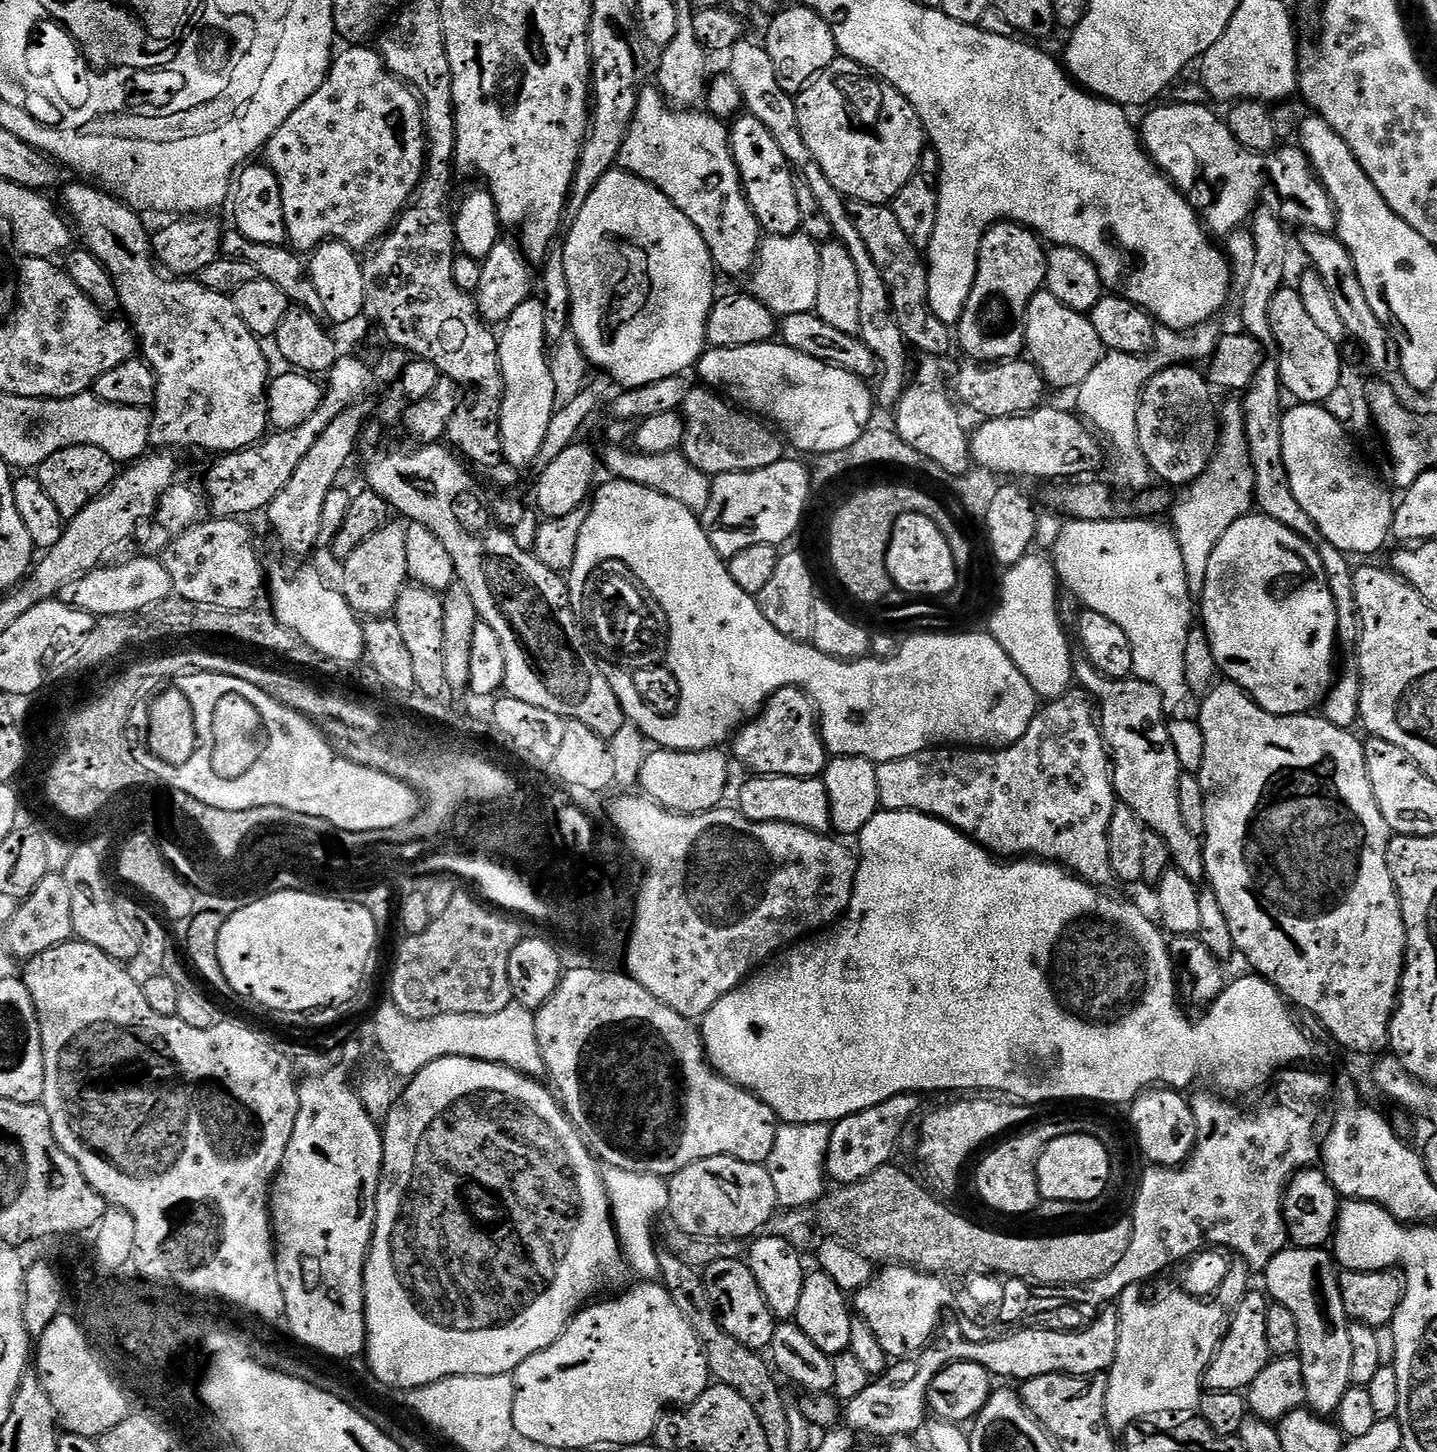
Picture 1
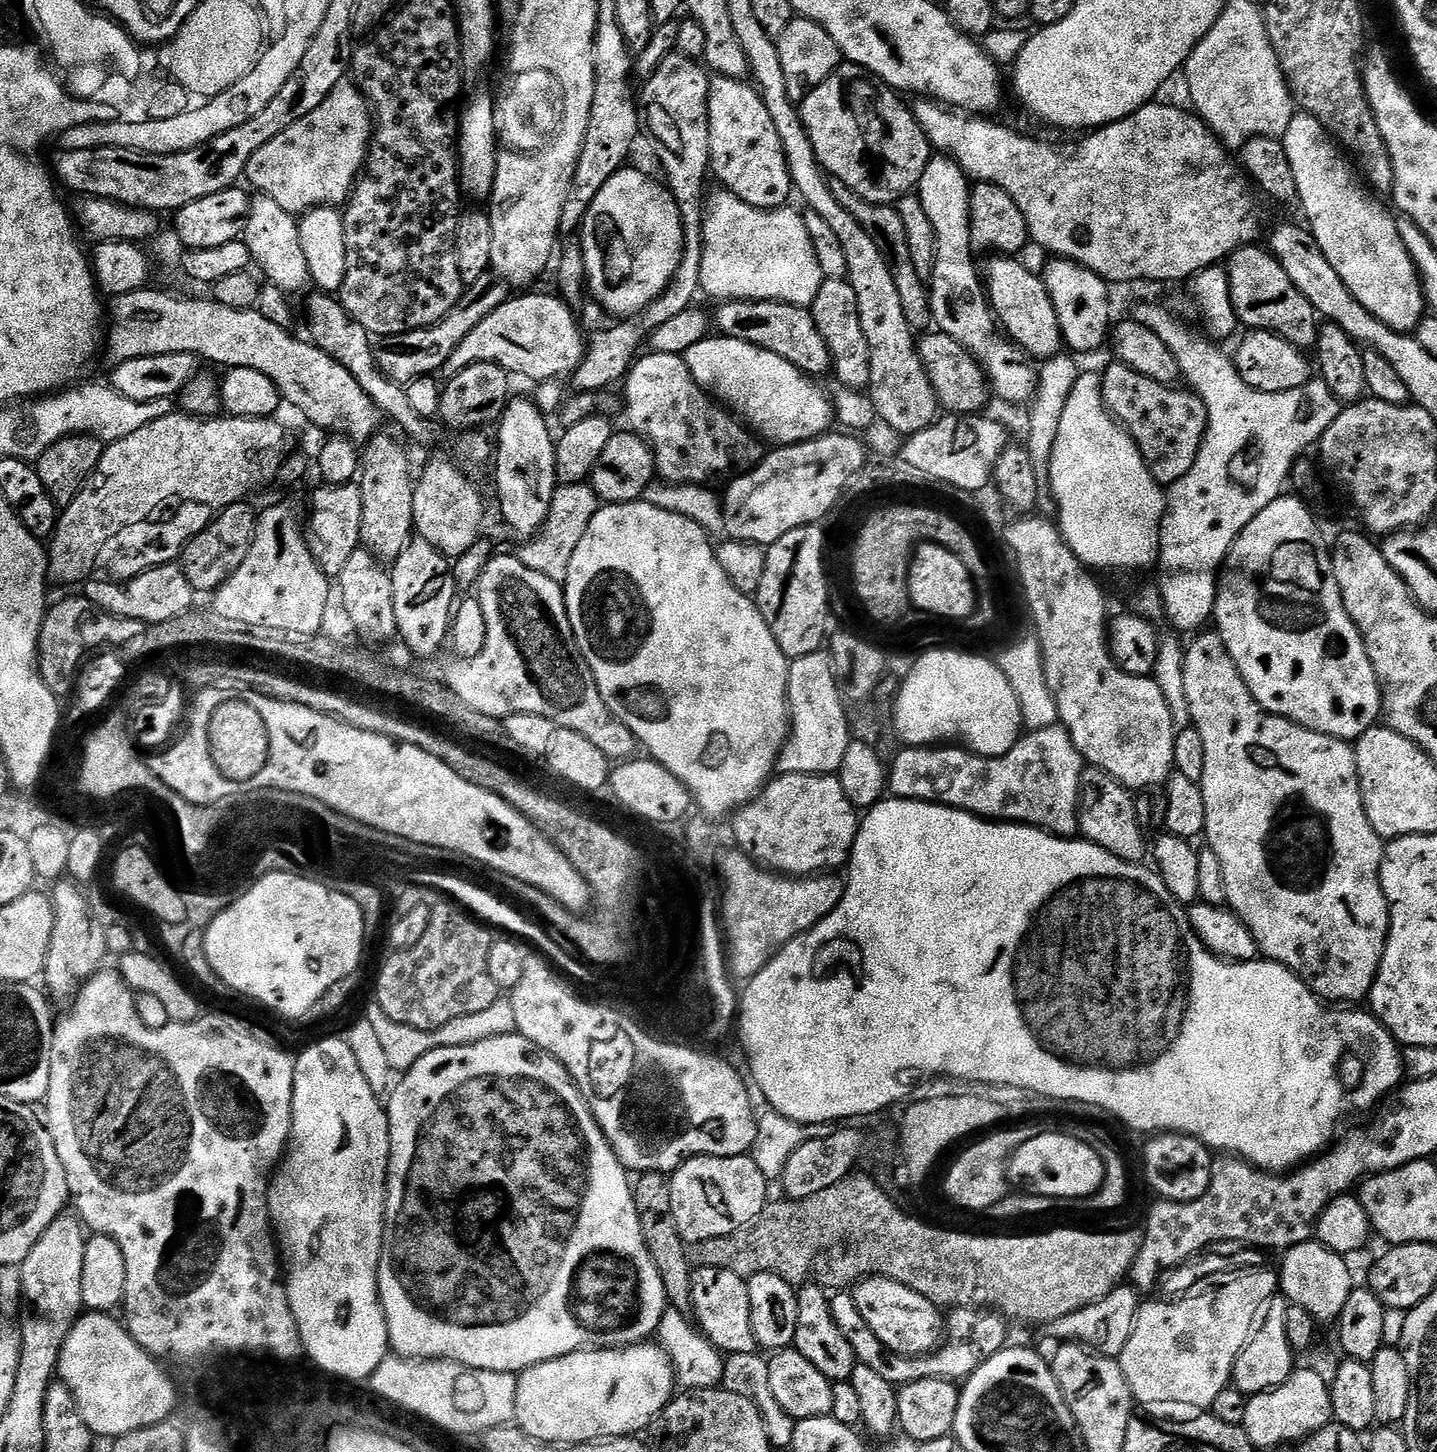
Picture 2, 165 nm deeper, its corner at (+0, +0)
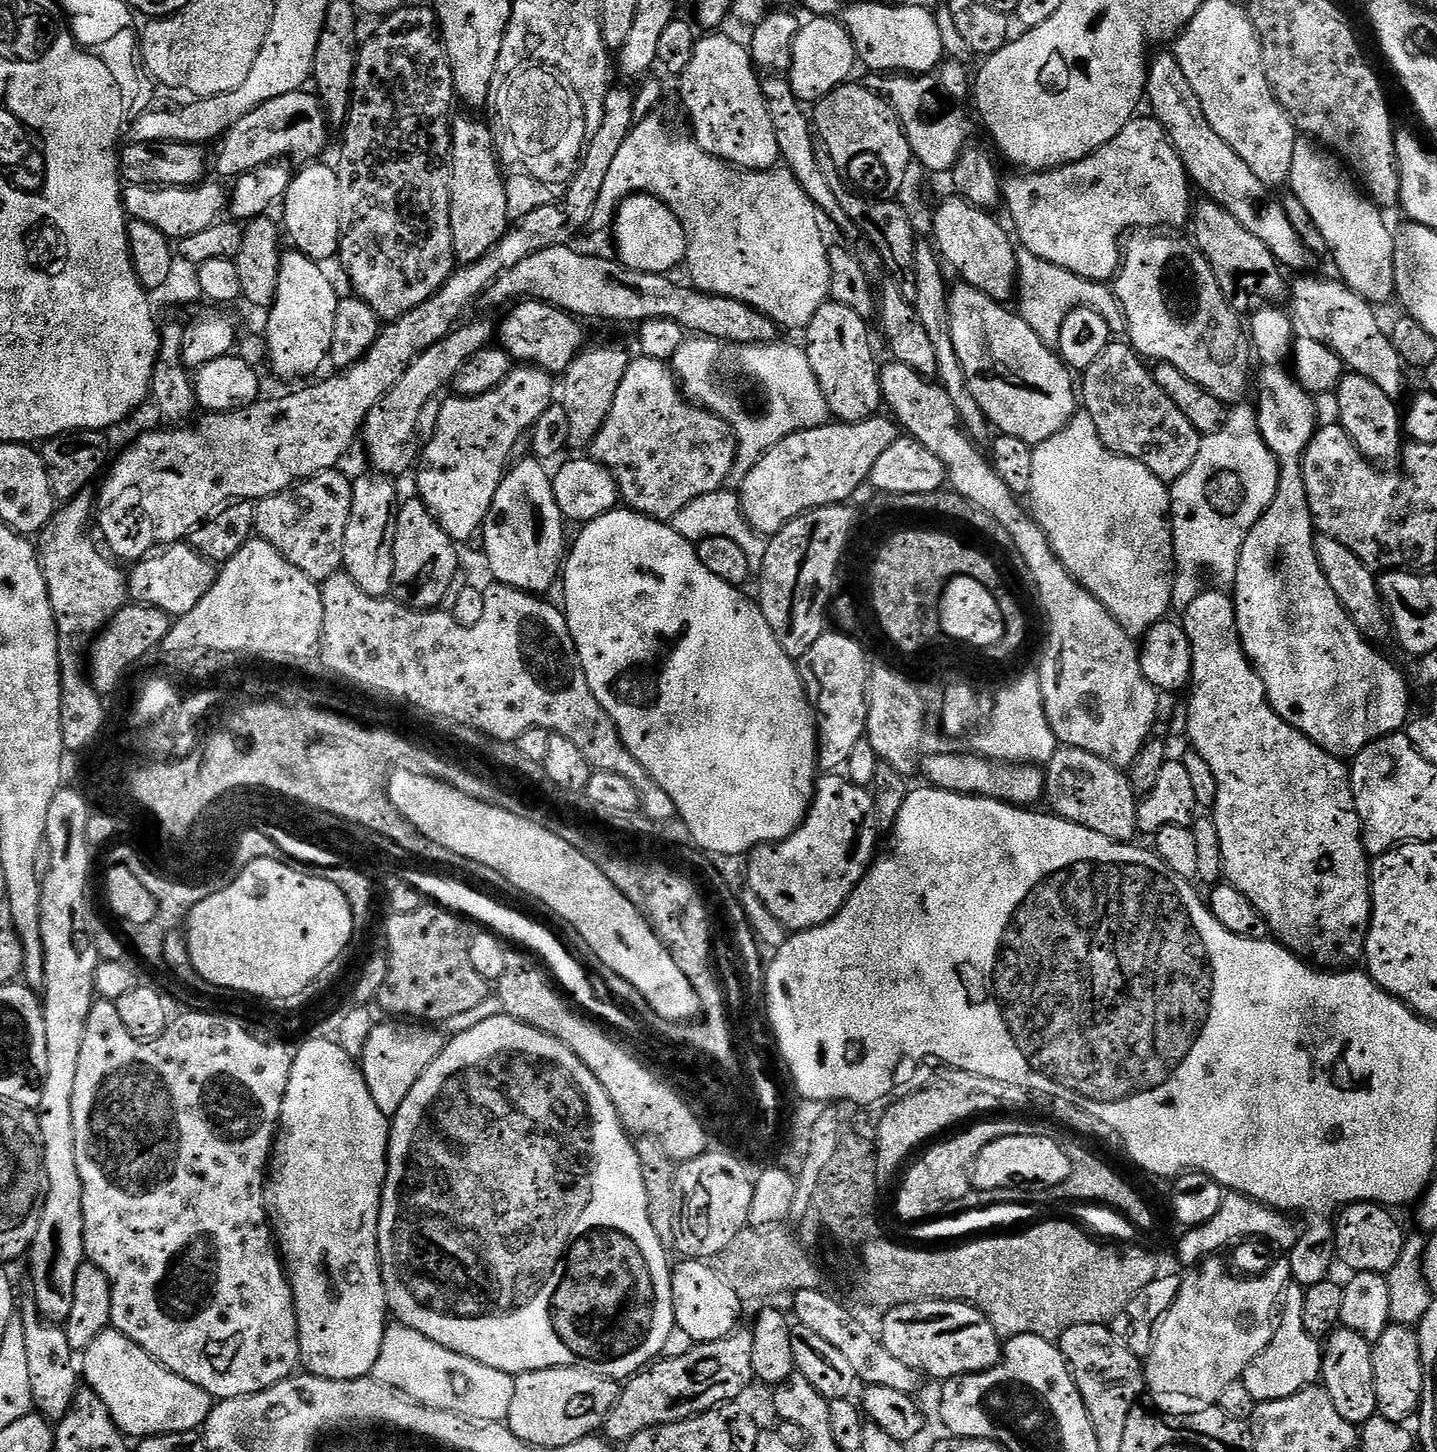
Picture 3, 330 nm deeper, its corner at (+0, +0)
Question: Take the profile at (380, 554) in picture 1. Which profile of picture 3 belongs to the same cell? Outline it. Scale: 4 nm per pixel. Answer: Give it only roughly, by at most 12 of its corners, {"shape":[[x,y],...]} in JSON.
{"shape":[[472,320],[417,356],[362,429],[377,473],[417,463],[422,406],[493,341]]}

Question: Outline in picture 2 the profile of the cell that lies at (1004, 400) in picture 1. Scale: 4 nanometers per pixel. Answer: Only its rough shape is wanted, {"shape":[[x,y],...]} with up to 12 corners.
{"shape":[[950,334],[919,337],[920,361],[945,413],[985,411],[988,377]]}

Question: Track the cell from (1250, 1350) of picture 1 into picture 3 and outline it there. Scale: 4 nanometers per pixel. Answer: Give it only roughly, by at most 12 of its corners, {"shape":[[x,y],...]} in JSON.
{"shape":[[1289,1283],[1266,1350],[1246,1366],[1261,1404],[1321,1379],[1322,1344],[1302,1322],[1304,1288]]}

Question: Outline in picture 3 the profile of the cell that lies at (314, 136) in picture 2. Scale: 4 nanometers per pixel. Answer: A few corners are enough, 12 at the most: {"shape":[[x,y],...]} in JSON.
{"shape":[[320,97],[249,107],[219,141],[215,171],[312,162],[328,144]]}

